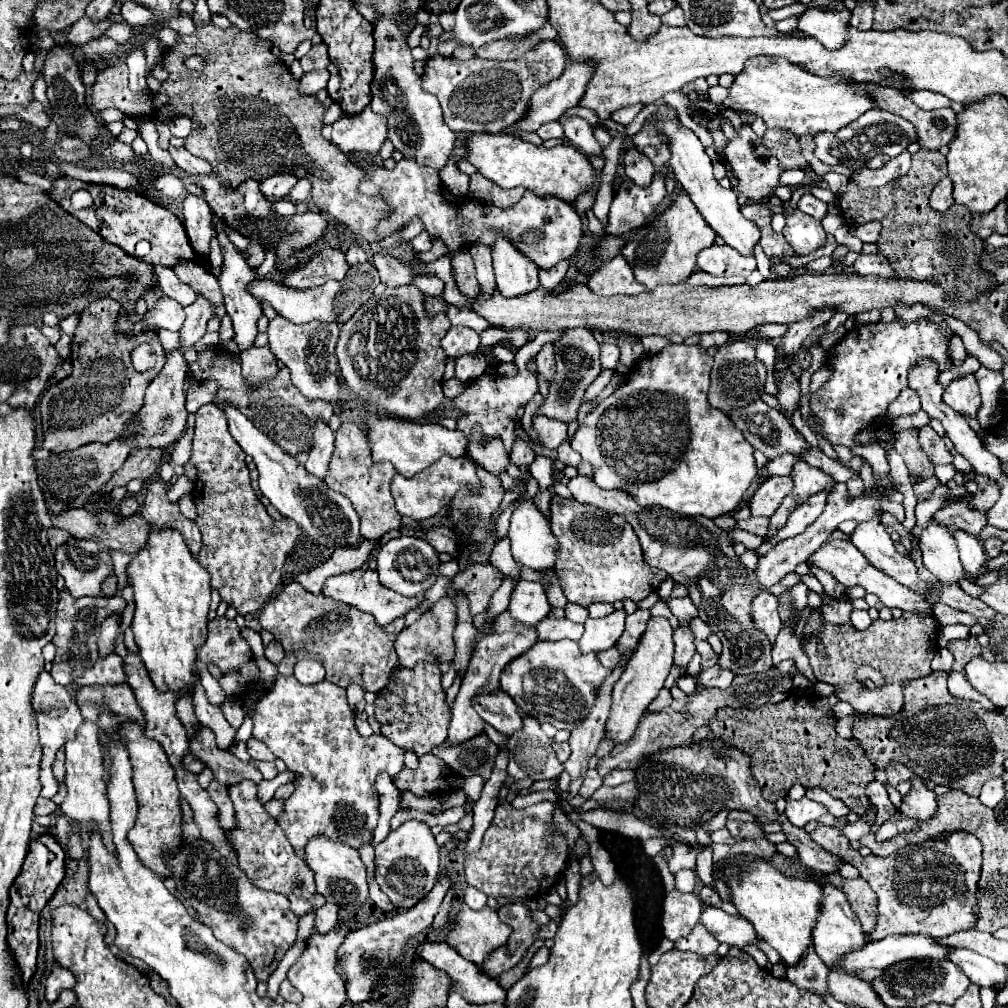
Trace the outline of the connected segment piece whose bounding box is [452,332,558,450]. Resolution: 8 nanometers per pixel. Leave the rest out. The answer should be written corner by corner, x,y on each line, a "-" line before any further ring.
536,332
536,338
530,340
528,344
524,344
518,352
516,352
516,364
518,364
518,374
514,378
504,378
500,374
490,374
490,376
480,376
478,380
474,382
468,382
466,390
456,396
452,400
454,408
462,410
466,416
464,418
458,418
458,428
470,436
470,428
474,424
482,426
482,432
486,434
486,438
502,438
504,440
504,446
510,450
512,448
512,442
516,438
516,430
514,430
514,418
516,418
516,412
526,406
530,402
530,398
538,392
538,380
536,380
536,374
528,370
528,364
536,358
536,354
540,352
540,348
546,344
546,342
552,342
556,340
556,332

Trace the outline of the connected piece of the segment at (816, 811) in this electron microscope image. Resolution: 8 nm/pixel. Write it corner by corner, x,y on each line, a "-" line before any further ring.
802,798
802,800
798,800
798,802
788,800
788,806
786,806
786,816
788,816
788,820
790,820
794,826
798,826
798,828
802,828
804,824
808,824
810,820
818,820
818,818
824,816
824,814
828,814
828,810
826,810
822,804
812,802
812,800
808,800
808,798

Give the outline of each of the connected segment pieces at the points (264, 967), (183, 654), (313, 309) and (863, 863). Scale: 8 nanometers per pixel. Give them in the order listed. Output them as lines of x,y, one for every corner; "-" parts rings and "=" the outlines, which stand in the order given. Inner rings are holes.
200,838
182,840
182,848
178,848
176,854
164,852
164,862
168,864
170,878
176,882
176,890
196,910
198,920
210,926
220,942
246,956
254,976
266,982
296,942
300,918
290,910
288,898
256,888
236,862
224,860
212,844
=
152,528
148,532
146,546
140,548
138,554
132,556
132,562
126,566
128,582
134,590
134,618
132,618
132,632
136,644
140,648
140,658
146,664
150,678
158,690
176,690
182,692
192,688
194,664
196,664
196,646
204,644
206,640
206,624
208,624
208,606
210,606
210,576
200,566
198,558
188,552
184,538
180,532
172,528
=
364,262
364,264
352,266
348,270
348,276
344,276
344,280
328,280
326,284
322,284
318,288
294,290
294,288
288,288
288,286
274,282
274,280
268,280
268,278
256,278
254,282
248,284
248,292
260,304
268,302
276,310
278,316
292,320
294,324
320,320
320,322
338,322
338,326
342,326
372,296
376,286
378,286
378,272
370,262
=
818,826
810,838
828,852
852,862
878,896
878,922
870,940
882,940
890,934
930,934
950,936
958,930
976,926
976,892
982,868
982,844
972,834
952,834
946,840
926,840
908,844
890,856
860,856
836,826

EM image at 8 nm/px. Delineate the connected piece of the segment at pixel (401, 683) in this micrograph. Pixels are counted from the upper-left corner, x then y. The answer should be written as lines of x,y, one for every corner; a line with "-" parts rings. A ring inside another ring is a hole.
420,662
414,668
396,666
390,674
388,684
376,696
374,718
380,722
380,732
392,744
402,750
412,750
416,756
432,752
446,740
450,706
446,704
446,694
440,686
440,668
438,664

